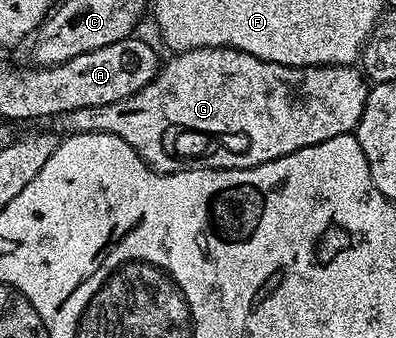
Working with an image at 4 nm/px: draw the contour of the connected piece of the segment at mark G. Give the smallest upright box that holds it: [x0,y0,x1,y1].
[51,47,369,173]

